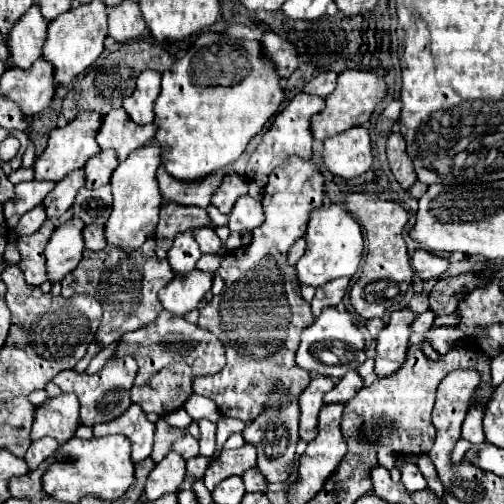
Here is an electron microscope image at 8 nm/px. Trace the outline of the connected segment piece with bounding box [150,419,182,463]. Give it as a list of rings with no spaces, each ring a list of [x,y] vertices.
[[[164,419],[156,421],[156,431],[154,431],[154,447],[152,447],[152,455],[150,459],[154,463],[162,461],[164,455],[168,455],[168,451],[172,449],[170,443],[174,443],[174,439],[178,439],[178,435],[182,435],[180,429],[170,427]]]

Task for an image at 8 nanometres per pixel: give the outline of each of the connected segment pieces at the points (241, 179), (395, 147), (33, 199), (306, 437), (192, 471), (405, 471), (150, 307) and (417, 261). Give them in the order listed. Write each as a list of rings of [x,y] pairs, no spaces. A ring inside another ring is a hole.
[[[228,173],[224,175],[222,183],[218,185],[218,189],[212,195],[212,205],[218,207],[220,213],[230,213],[232,205],[236,203],[238,197],[246,195],[248,187],[246,187],[246,177],[240,173]]]
[[[390,133],[388,141],[386,141],[386,155],[388,155],[388,163],[390,163],[390,171],[394,173],[396,181],[400,183],[402,189],[408,189],[414,181],[414,167],[410,167],[410,159],[406,155],[406,145],[400,133]]]
[[[28,181],[28,183],[18,183],[16,185],[16,197],[8,199],[4,203],[4,217],[10,219],[14,215],[24,215],[26,211],[34,209],[38,203],[42,203],[42,199],[46,197],[46,193],[50,193],[54,187],[54,183],[40,183],[40,181]]]
[[[316,377],[310,381],[310,385],[302,391],[302,395],[298,397],[300,401],[300,439],[302,441],[312,441],[318,433],[318,411],[324,405],[322,397],[324,393],[330,391],[330,387],[334,387],[332,379],[326,377]]]
[[[216,451],[212,457],[202,457],[202,455],[198,455],[198,457],[194,457],[194,459],[188,459],[188,461],[186,461],[186,476],[180,484],[178,492],[191,490],[193,480],[195,478],[202,478],[202,471],[206,469],[206,463],[208,463],[210,459],[214,459],[214,457],[218,457],[218,453],[220,453],[220,451]]]
[[[396,461],[396,467],[402,471],[402,483],[406,487],[408,493],[414,493],[414,491],[422,491],[426,489],[426,481],[422,477],[422,473],[418,471],[416,463],[404,463],[404,461]]]
[[[148,237],[138,251],[84,251],[82,261],[74,271],[62,279],[62,297],[74,293],[90,293],[104,307],[104,319],[98,327],[98,345],[106,347],[120,339],[128,331],[136,331],[152,323],[162,311],[158,303],[158,291],[174,279],[174,271],[168,261],[160,261],[154,255],[154,237]]]
[[[416,249],[412,255],[412,269],[418,273],[420,279],[432,279],[440,277],[448,269],[448,261],[444,257],[438,257],[436,253]]]

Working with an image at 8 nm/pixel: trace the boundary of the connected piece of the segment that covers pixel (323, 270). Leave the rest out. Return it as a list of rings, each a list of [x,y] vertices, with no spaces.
[[[330,205],[320,207],[310,215],[308,231],[304,235],[306,239],[306,253],[296,263],[298,281],[300,285],[320,287],[322,283],[328,283],[338,277],[352,277],[362,261],[362,231],[356,219],[352,219],[342,207]]]

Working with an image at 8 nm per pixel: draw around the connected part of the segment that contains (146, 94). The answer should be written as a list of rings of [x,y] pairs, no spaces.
[[[142,71],[136,83],[136,91],[124,99],[124,109],[138,125],[154,121],[154,101],[160,93],[160,73]]]

